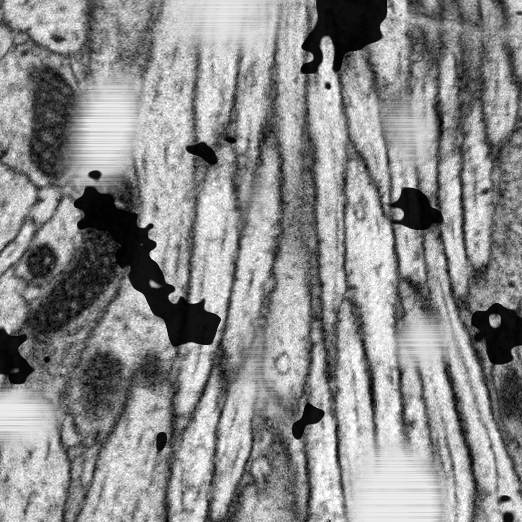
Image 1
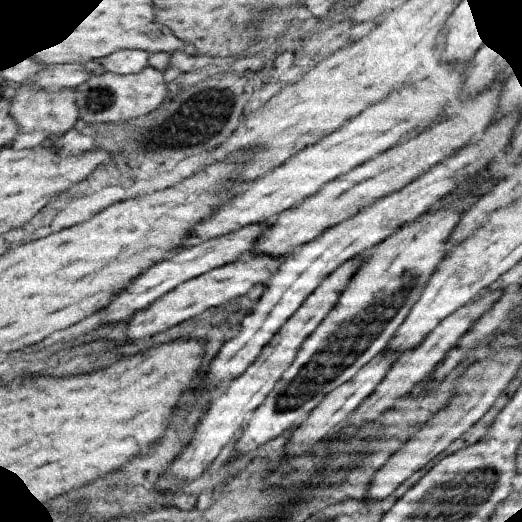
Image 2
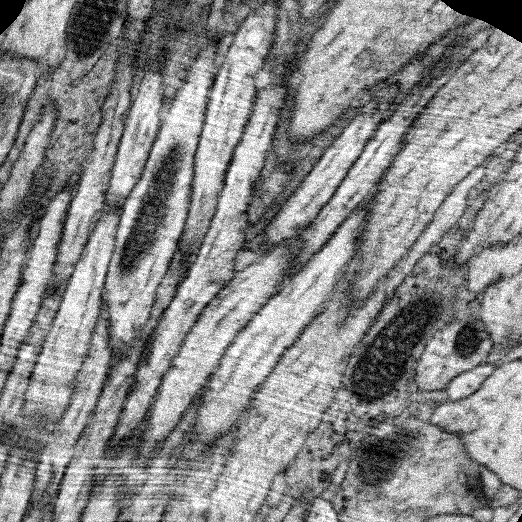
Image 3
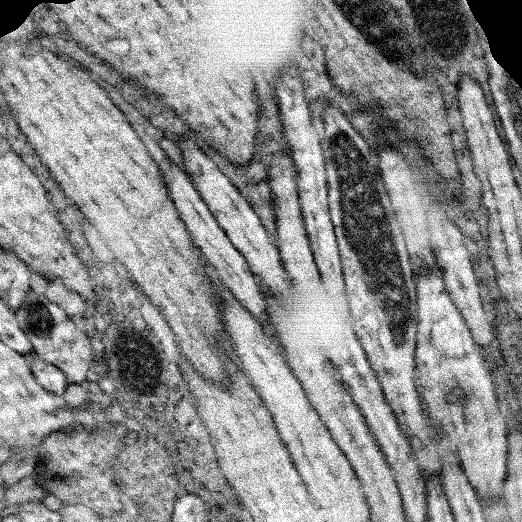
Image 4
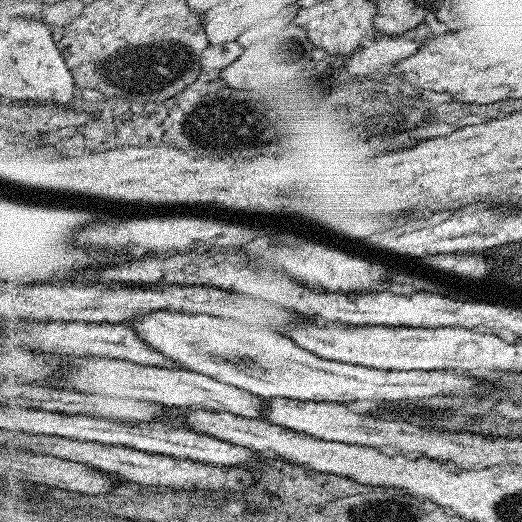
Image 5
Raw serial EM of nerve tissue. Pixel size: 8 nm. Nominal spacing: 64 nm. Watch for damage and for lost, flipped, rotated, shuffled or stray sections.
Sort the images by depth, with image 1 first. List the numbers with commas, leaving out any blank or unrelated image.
1, 5, 3, 2, 4

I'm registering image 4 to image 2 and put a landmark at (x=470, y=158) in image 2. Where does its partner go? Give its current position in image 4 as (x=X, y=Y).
(x=391, y=446)

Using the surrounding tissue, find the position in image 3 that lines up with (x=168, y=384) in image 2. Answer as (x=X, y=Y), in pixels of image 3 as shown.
(x=299, y=115)

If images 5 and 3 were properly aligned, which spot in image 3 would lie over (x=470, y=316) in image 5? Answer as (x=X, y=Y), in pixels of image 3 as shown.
(x=284, y=55)

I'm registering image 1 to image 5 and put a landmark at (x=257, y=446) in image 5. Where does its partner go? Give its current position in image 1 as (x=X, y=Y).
(x=445, y=261)

